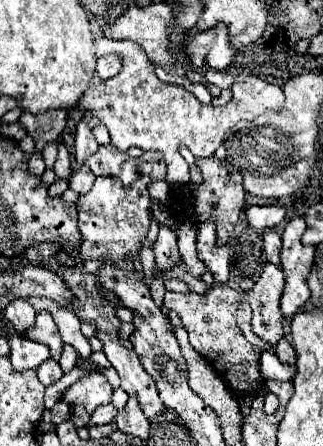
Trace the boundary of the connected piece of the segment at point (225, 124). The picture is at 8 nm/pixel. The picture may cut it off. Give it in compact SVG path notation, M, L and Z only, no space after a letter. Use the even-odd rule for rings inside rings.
M100 38L95 41L102 54L118 54L122 58L122 69L116 77L104 81L102 87L92 84L82 95L77 105L78 110L88 111L110 133L110 143L118 151L128 151L132 145L142 149L158 149L164 153L168 163L168 181L186 183L190 181L188 163L180 157L180 143L186 145L196 157L212 155L224 141L226 133L240 121L252 121L264 111L282 109L284 93L278 85L266 83L254 75L236 77L230 87L232 99L224 107L202 105L190 91L178 85L166 85L154 75L154 63L148 61L140 45L133 41ZM124 89L124 91L122 91Z

